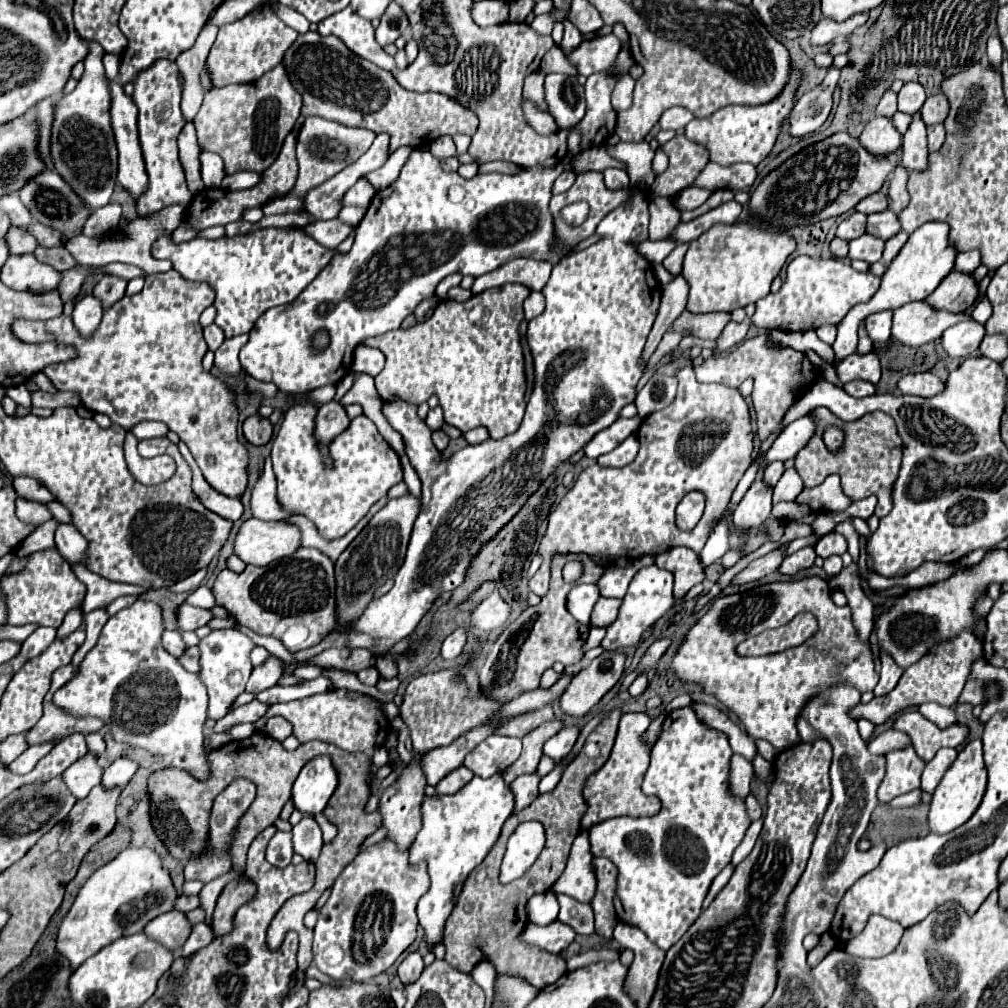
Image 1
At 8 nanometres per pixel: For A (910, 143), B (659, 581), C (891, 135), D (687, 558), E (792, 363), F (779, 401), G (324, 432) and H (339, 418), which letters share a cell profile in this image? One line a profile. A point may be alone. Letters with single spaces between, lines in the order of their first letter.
A
B
C
D
E F
G H

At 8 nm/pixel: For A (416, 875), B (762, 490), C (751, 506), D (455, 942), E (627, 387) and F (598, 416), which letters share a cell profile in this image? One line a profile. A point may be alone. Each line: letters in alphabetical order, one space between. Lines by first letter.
A
B C
D
E F

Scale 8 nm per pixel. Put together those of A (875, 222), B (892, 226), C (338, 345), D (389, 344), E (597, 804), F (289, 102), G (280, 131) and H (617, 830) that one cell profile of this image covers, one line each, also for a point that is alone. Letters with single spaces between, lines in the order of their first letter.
A B
C
D
E
F G
H

